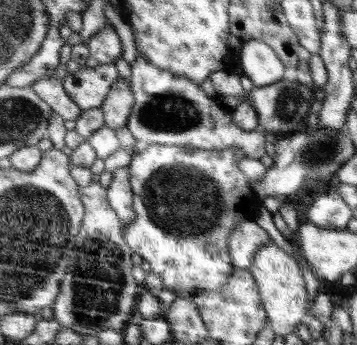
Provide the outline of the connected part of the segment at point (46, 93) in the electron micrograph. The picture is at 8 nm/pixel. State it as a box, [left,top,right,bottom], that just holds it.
[31,76,83,121]

